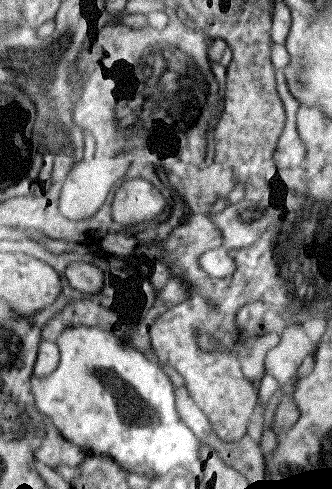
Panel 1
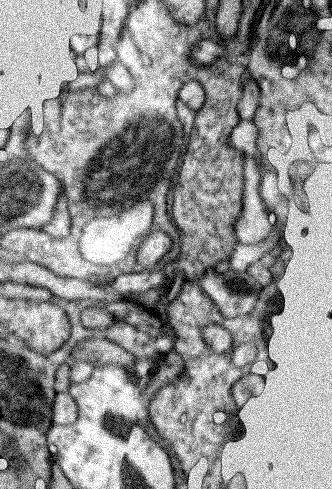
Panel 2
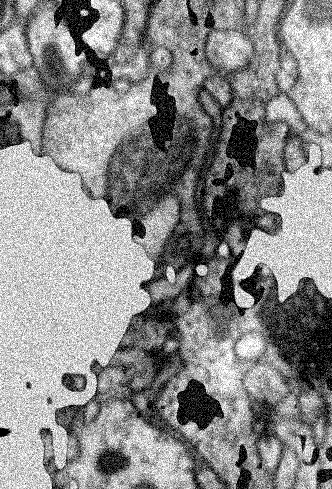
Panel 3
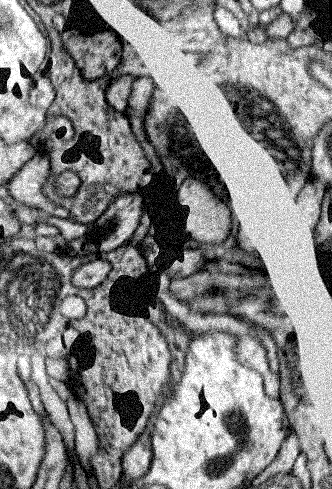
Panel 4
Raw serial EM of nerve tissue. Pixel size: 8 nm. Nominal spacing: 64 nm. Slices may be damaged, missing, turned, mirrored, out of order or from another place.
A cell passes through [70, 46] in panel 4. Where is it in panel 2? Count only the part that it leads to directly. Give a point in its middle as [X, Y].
[206, 52]

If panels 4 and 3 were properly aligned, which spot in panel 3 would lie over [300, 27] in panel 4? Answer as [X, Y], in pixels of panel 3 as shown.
[67, 76]

